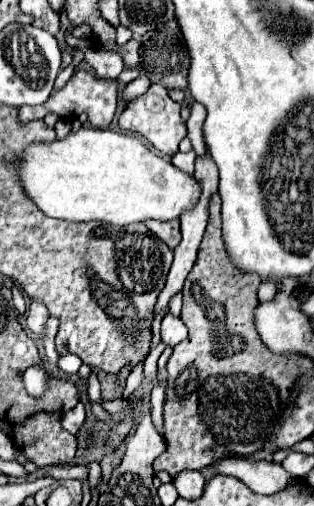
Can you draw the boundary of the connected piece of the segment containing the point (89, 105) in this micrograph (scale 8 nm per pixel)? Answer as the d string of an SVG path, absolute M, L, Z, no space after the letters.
M77 70L61 90L55 90L51 94L51 100L47 100L47 104L39 104L39 108L19 108L19 120L27 124L35 118L43 118L49 112L55 112L59 118L75 120L79 114L84 112L88 115L91 126L102 129L109 126L115 110L117 110L117 80L105 80L91 72Z

